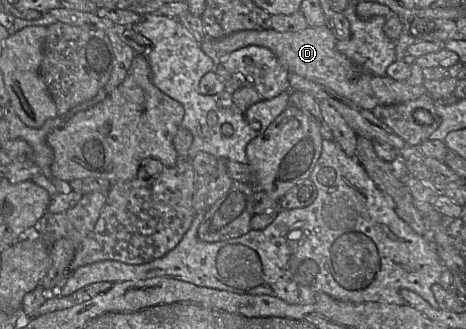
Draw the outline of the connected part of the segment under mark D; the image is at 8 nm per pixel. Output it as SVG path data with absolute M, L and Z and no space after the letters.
M322 26L308 27L297 32L277 32L273 28L242 30L219 39L206 38L200 46L216 66L240 48L251 45L266 47L278 57L289 74L297 74L325 86L370 111L378 105L393 105L428 95L423 84L410 86L406 81L397 81L388 76L376 76L362 71L337 50L337 42L332 31L327 26Z

